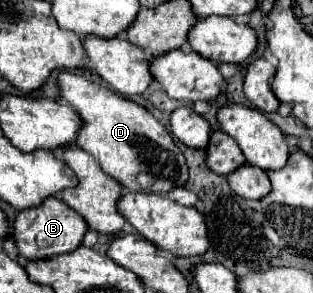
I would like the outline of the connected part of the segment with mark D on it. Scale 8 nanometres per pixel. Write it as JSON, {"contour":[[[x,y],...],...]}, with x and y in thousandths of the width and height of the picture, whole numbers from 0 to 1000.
{"contour":[[[217,239],[185,253],[185,307],[256,396],[243,498],[300,532],[319,573],[396,642],[530,662],[543,642],[594,628],[601,567],[588,526],[556,491],[537,444],[460,362]]]}

